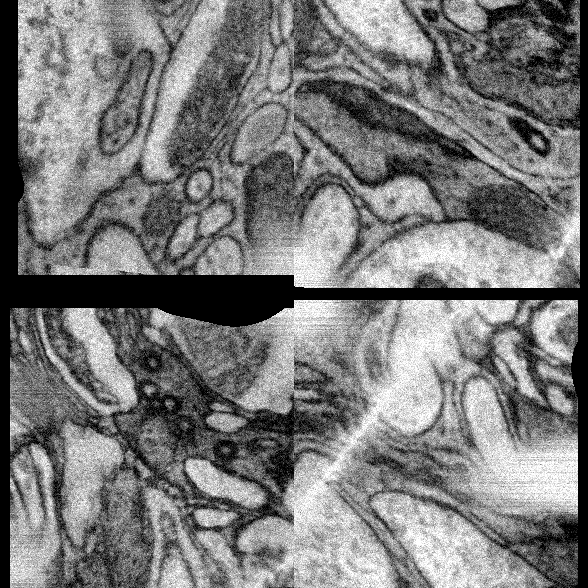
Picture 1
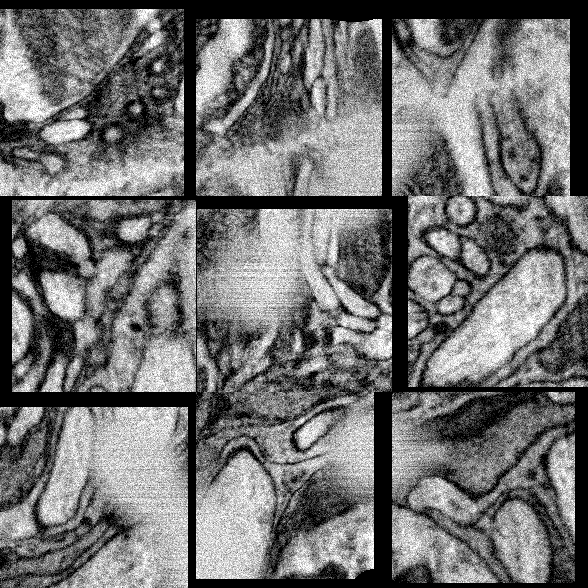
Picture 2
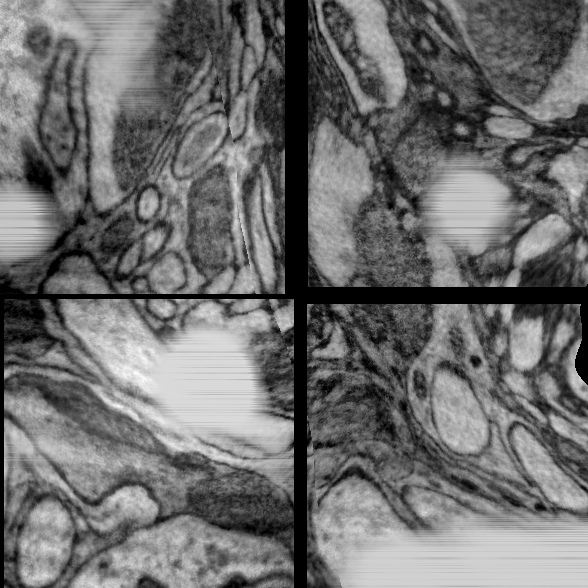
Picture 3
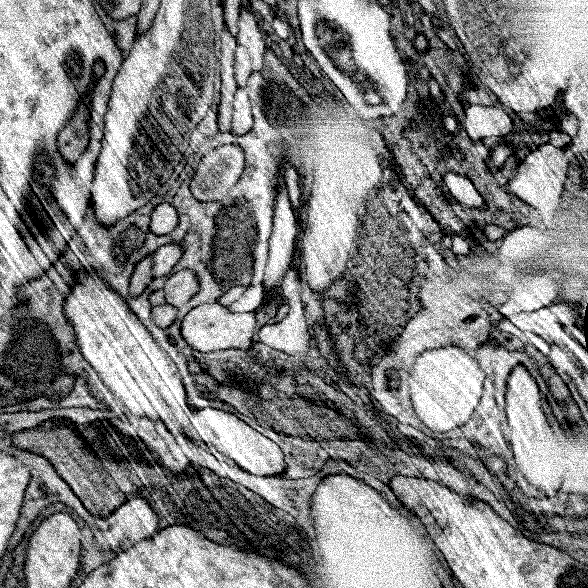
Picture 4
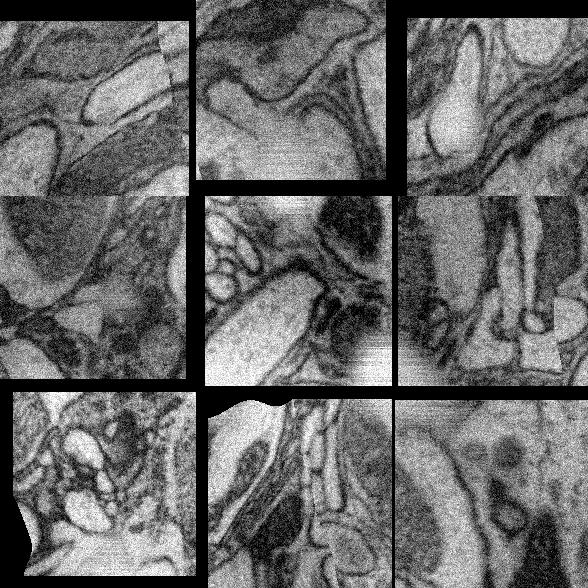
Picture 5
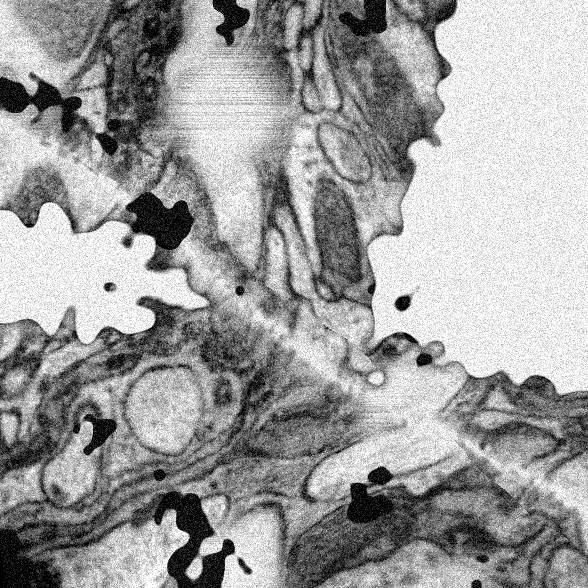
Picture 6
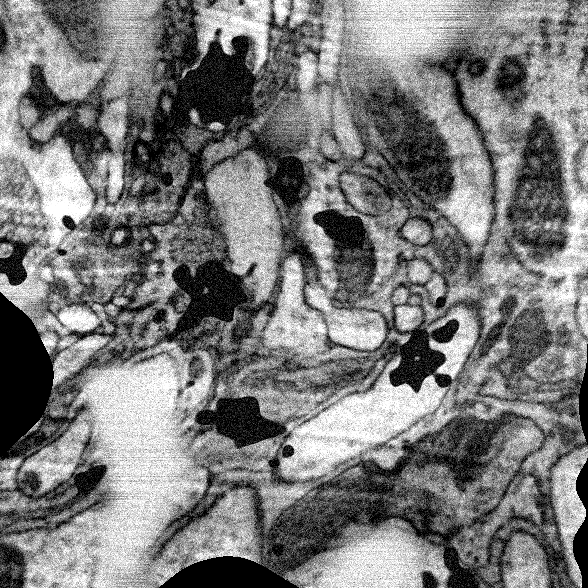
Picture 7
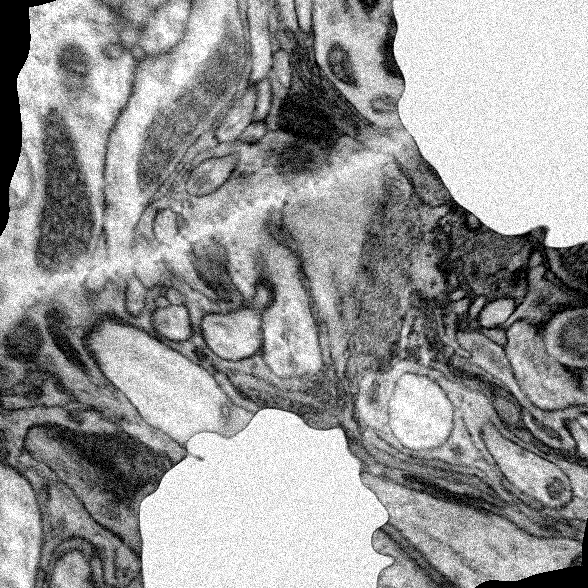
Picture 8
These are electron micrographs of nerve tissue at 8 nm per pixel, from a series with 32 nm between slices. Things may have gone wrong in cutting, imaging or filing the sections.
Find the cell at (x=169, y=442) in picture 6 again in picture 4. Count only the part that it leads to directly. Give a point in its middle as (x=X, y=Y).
(x=447, y=391)

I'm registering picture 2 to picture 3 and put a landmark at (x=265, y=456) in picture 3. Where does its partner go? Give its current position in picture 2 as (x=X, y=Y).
(x=312, y=454)

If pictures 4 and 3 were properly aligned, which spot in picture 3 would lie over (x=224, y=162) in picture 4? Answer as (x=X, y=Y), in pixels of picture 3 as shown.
(x=207, y=134)

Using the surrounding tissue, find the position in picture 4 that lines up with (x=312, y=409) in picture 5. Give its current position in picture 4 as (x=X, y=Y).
(x=254, y=27)

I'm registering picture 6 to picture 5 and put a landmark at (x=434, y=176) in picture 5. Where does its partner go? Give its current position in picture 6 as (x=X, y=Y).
(x=50, y=517)

